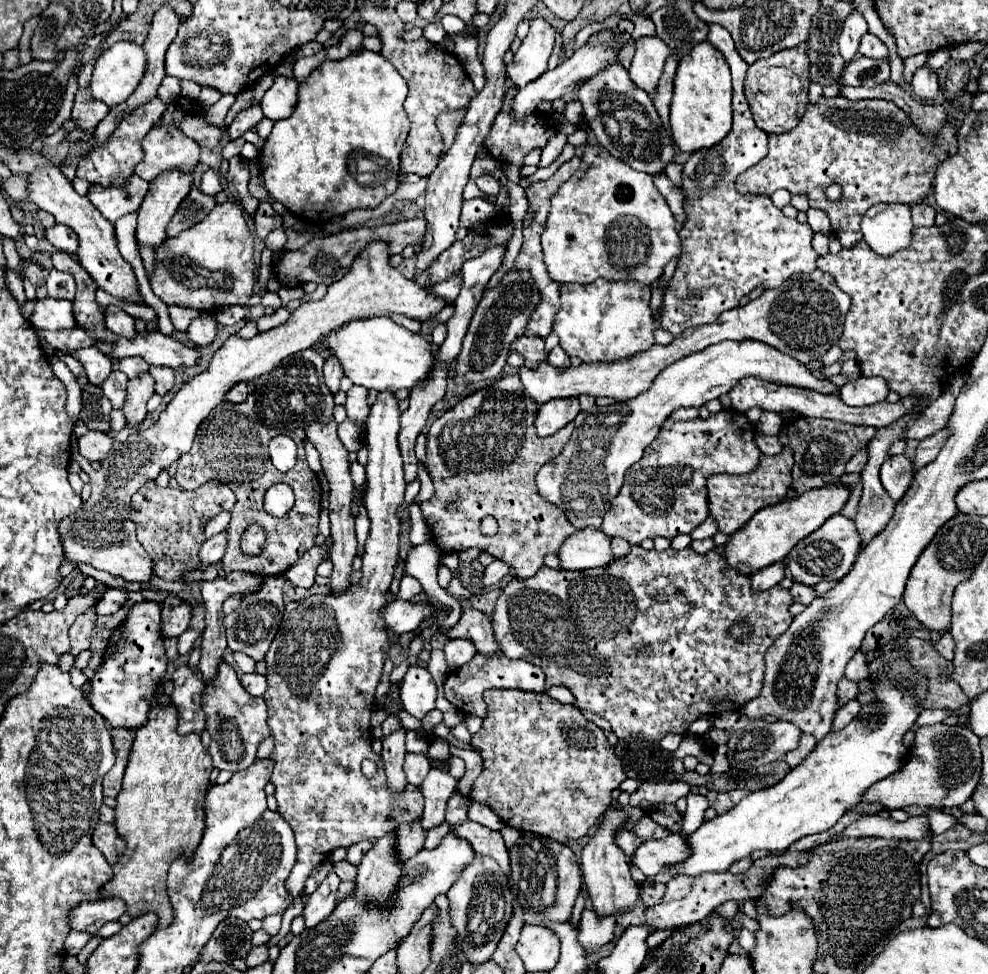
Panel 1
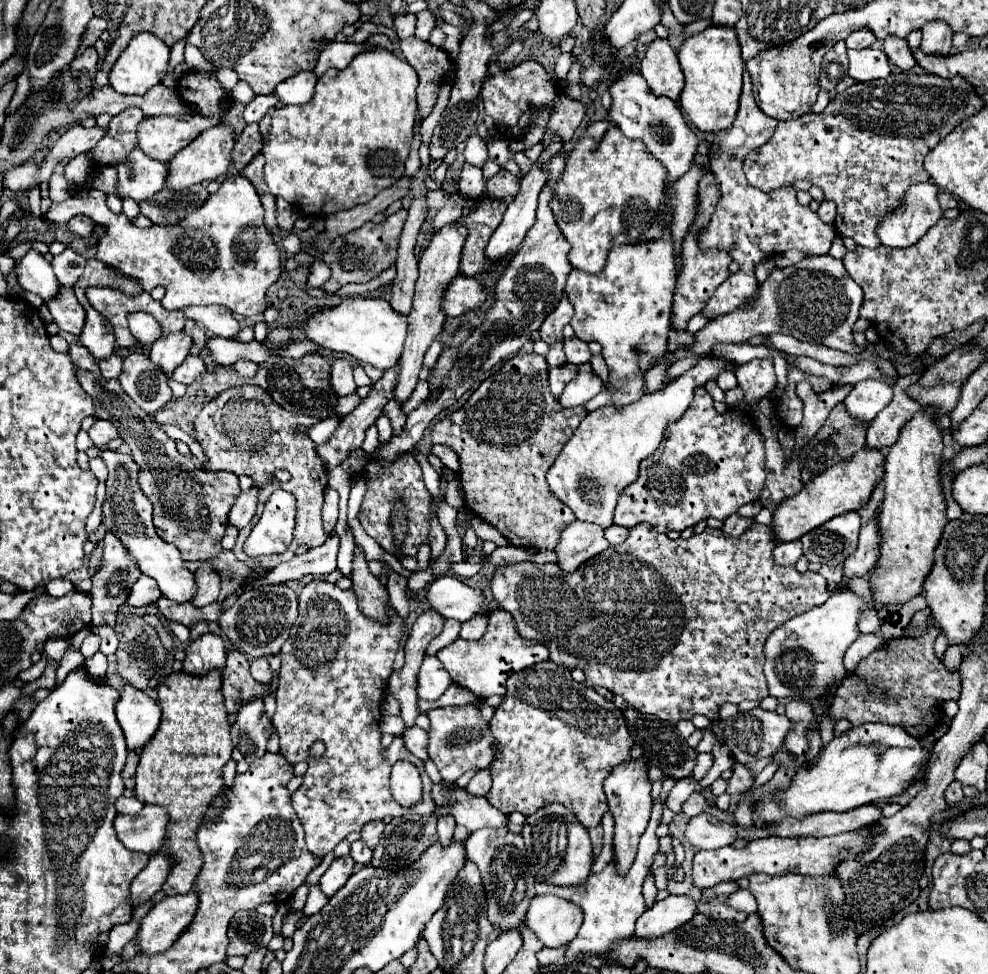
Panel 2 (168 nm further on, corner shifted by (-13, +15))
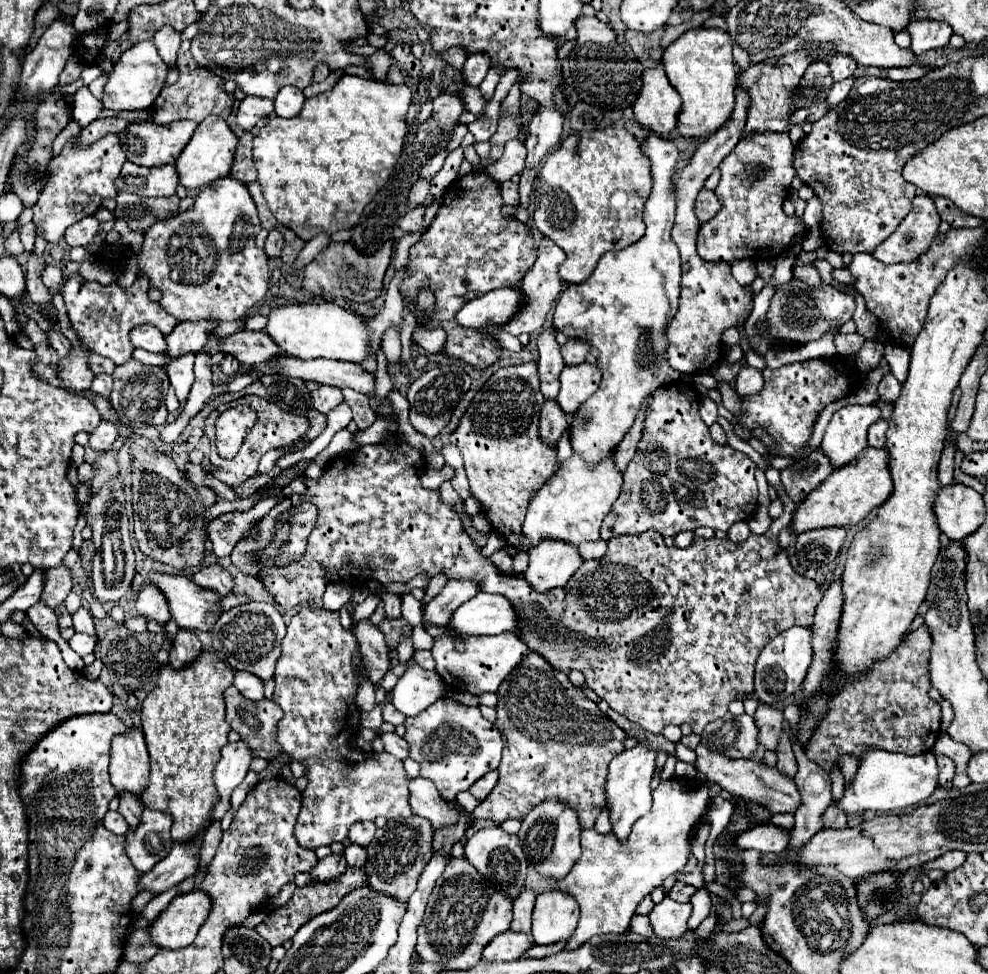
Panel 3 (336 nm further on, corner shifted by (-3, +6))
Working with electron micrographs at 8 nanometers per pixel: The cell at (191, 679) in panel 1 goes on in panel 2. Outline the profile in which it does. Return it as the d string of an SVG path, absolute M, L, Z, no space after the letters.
M206 633L198 639L194 639L186 647L186 659L184 659L184 673L190 675L204 675L208 671L222 671L226 665L226 649L224 641L214 635Z

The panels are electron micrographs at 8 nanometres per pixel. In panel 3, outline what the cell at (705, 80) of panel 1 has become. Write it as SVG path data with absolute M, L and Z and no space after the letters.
M694 28L684 32L662 52L664 72L682 96L682 110L678 116L678 132L682 136L702 136L716 132L734 110L736 70L732 58L730 36L720 28Z

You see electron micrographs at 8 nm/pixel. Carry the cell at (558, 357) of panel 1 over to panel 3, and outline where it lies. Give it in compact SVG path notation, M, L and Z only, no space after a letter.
M570 338L564 346L562 346L562 356L564 356L564 362L568 366L574 366L574 364L580 364L586 360L586 354L590 350L590 344L580 340L580 338Z

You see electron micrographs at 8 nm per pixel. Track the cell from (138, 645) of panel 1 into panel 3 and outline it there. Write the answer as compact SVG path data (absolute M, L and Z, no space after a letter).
M132 728L130 734L122 734L114 738L112 742L112 758L110 758L110 782L116 788L118 794L134 794L136 798L142 796L146 784L148 784L148 750L144 744L144 734L140 728Z

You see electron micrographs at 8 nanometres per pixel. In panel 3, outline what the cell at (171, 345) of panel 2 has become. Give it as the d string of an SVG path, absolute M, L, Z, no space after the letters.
M206 318L206 320L188 320L188 322L180 322L172 334L166 336L166 344L168 350L166 354L170 356L170 360L180 358L182 354L188 352L202 352L210 334L214 332L214 328L218 326L218 320Z

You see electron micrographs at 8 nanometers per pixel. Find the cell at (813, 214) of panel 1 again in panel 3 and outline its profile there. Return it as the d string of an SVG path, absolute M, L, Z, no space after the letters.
M812 196L808 202L806 202L806 210L804 210L804 216L802 216L802 222L812 228L812 226L818 226L822 220L822 204L816 196Z

